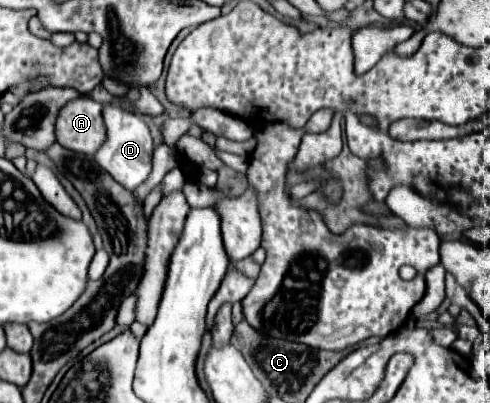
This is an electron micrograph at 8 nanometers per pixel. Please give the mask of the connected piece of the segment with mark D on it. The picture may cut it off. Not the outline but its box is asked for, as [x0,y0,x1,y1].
[94,105,154,191]

